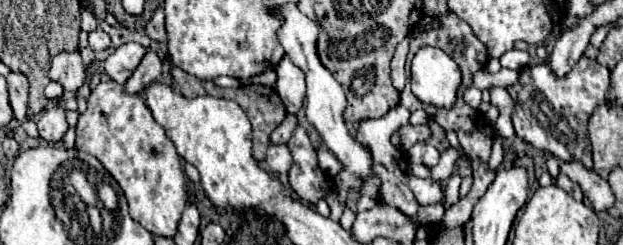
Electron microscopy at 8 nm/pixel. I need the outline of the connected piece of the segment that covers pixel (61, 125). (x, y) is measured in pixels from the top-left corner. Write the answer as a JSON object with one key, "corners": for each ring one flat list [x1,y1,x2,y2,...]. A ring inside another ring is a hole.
{"corners":[[52,104,48,106,40,120,38,120,38,132,40,132,40,138,50,142,50,144,56,144,60,142,60,138,64,136,64,132,68,130,68,124,66,124,66,112,60,104]]}

